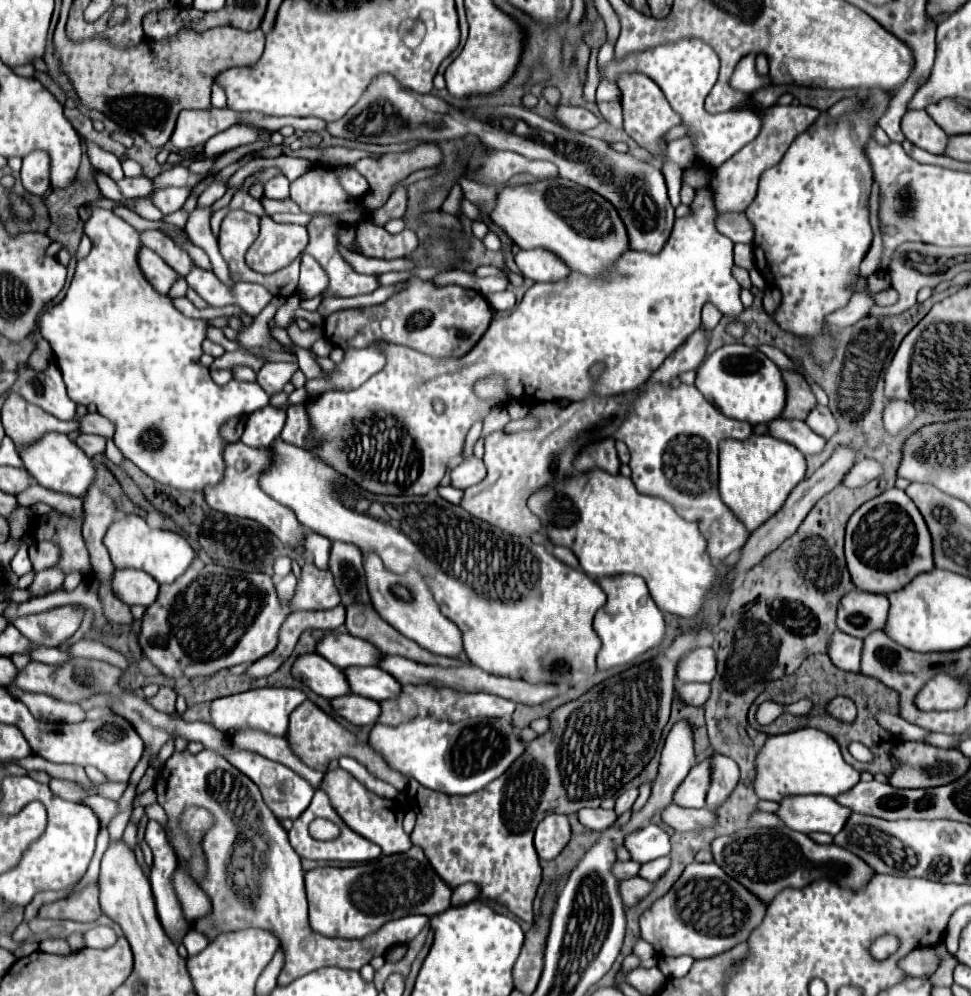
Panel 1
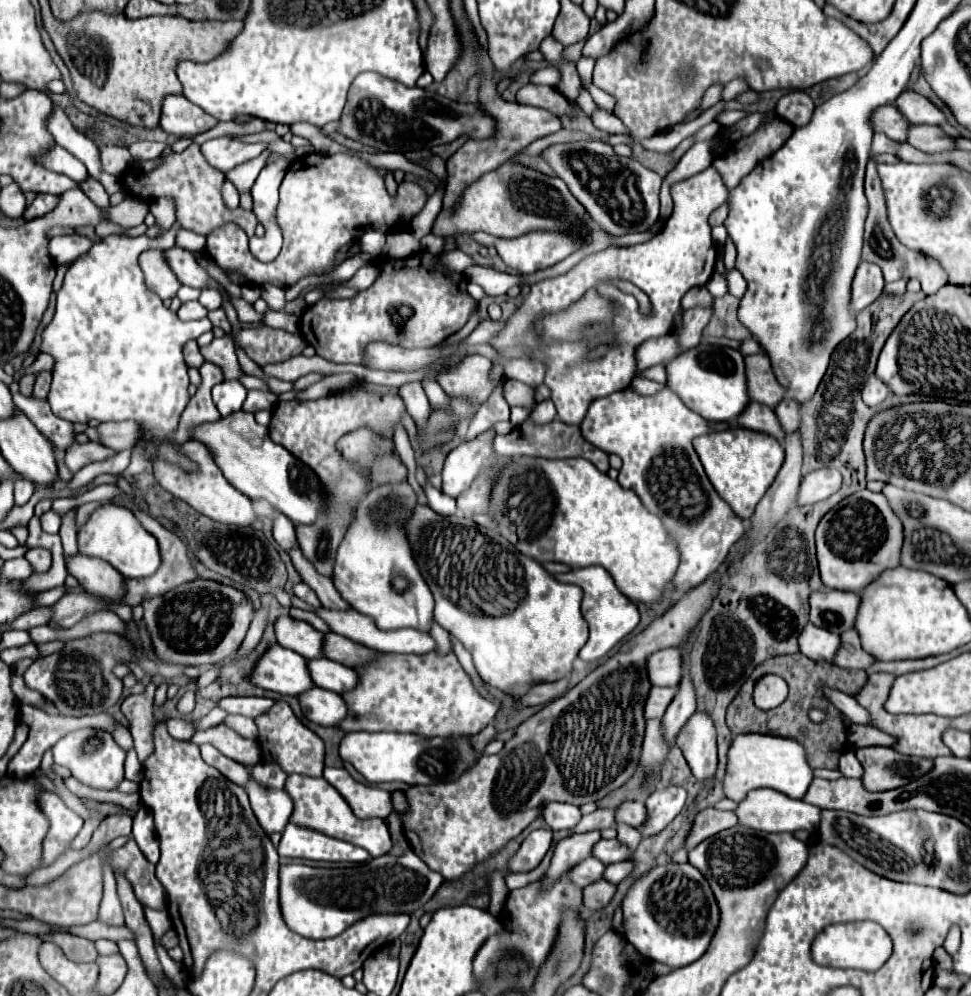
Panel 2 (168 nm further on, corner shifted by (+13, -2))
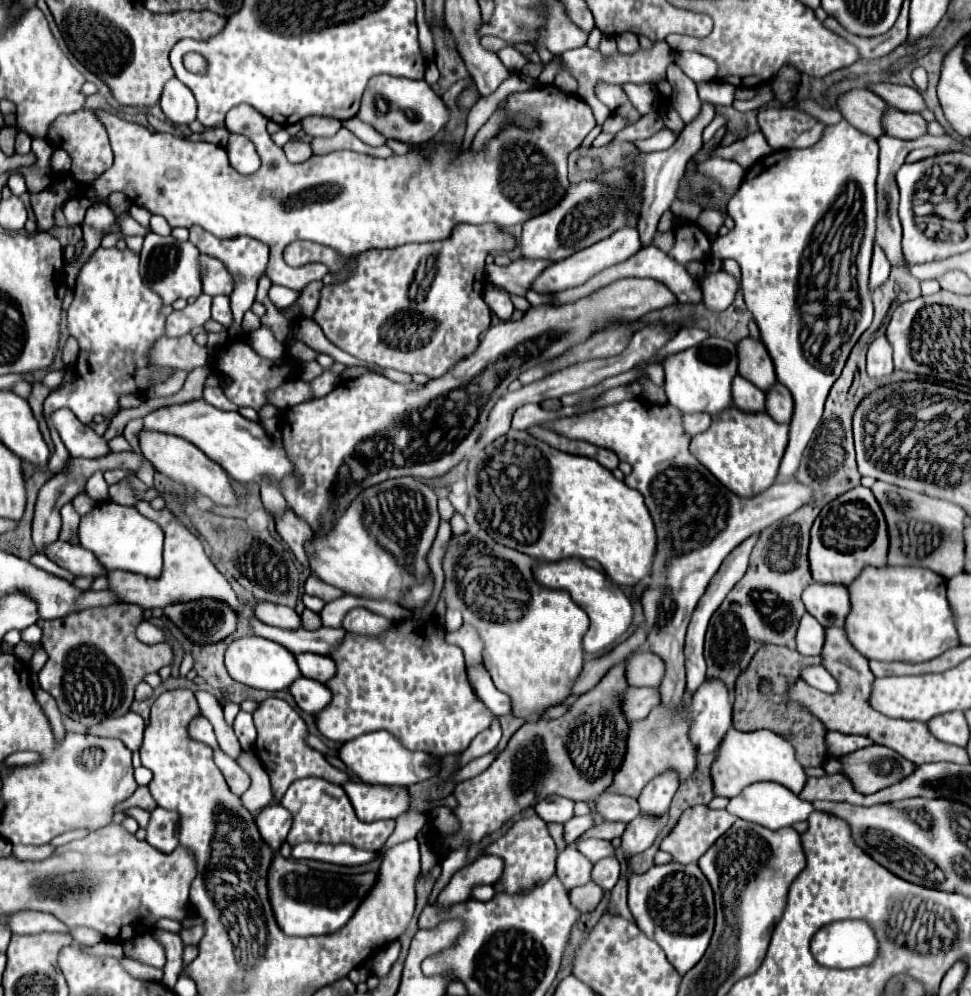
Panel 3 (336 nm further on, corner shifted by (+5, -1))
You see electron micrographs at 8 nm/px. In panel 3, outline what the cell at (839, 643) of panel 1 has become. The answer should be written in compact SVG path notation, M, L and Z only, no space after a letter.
M805 614L799 622L795 642L797 642L797 652L799 654L819 656L821 646L823 646L823 626L811 614Z

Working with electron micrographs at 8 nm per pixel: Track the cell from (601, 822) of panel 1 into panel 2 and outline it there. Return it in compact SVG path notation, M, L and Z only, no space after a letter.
M547 803L547 811L543 813L543 819L549 823L553 831L559 829L573 829L581 821L581 811L575 805L567 803Z

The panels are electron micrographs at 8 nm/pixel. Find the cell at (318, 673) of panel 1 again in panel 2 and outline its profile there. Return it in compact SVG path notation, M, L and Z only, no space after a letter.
M273 645L257 663L251 673L251 683L257 687L281 693L281 695L301 695L315 687L307 659L291 649Z

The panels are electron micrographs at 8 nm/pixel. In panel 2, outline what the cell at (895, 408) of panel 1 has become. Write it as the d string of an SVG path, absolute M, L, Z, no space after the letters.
M871 375L871 379L867 379L867 383L863 385L863 401L867 403L867 407L877 407L881 405L889 395L887 385L883 385L875 375Z

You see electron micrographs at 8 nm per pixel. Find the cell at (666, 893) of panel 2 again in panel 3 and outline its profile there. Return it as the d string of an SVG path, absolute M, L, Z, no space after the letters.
M665 864L639 876L633 874L629 878L629 910L641 932L663 948L681 976L705 954L715 926L715 906L713 890L697 864Z

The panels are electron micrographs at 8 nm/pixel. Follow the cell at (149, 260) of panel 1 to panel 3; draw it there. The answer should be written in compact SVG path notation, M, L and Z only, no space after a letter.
M149 232L143 242L141 250L141 278L145 286L149 286L155 294L163 300L177 300L177 298L197 298L203 292L201 286L201 266L199 266L199 250L189 242L175 240L173 236L157 236Z

